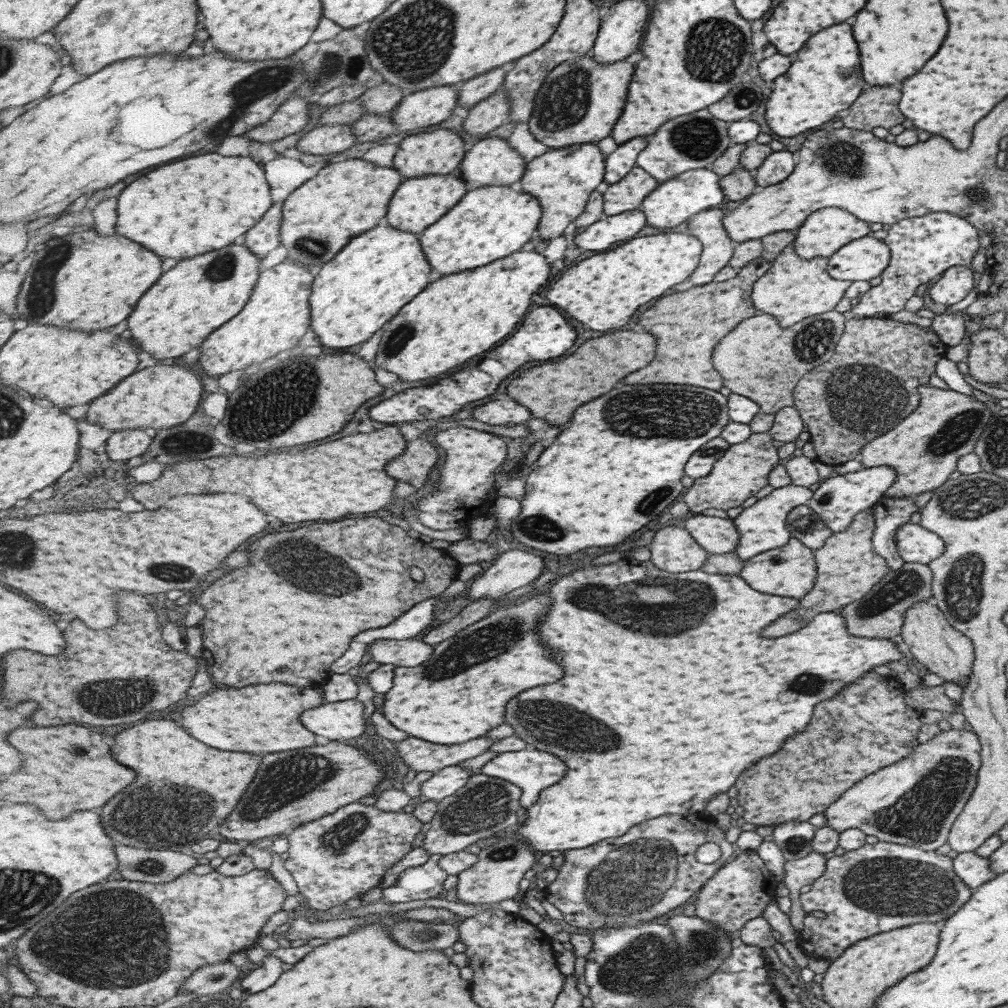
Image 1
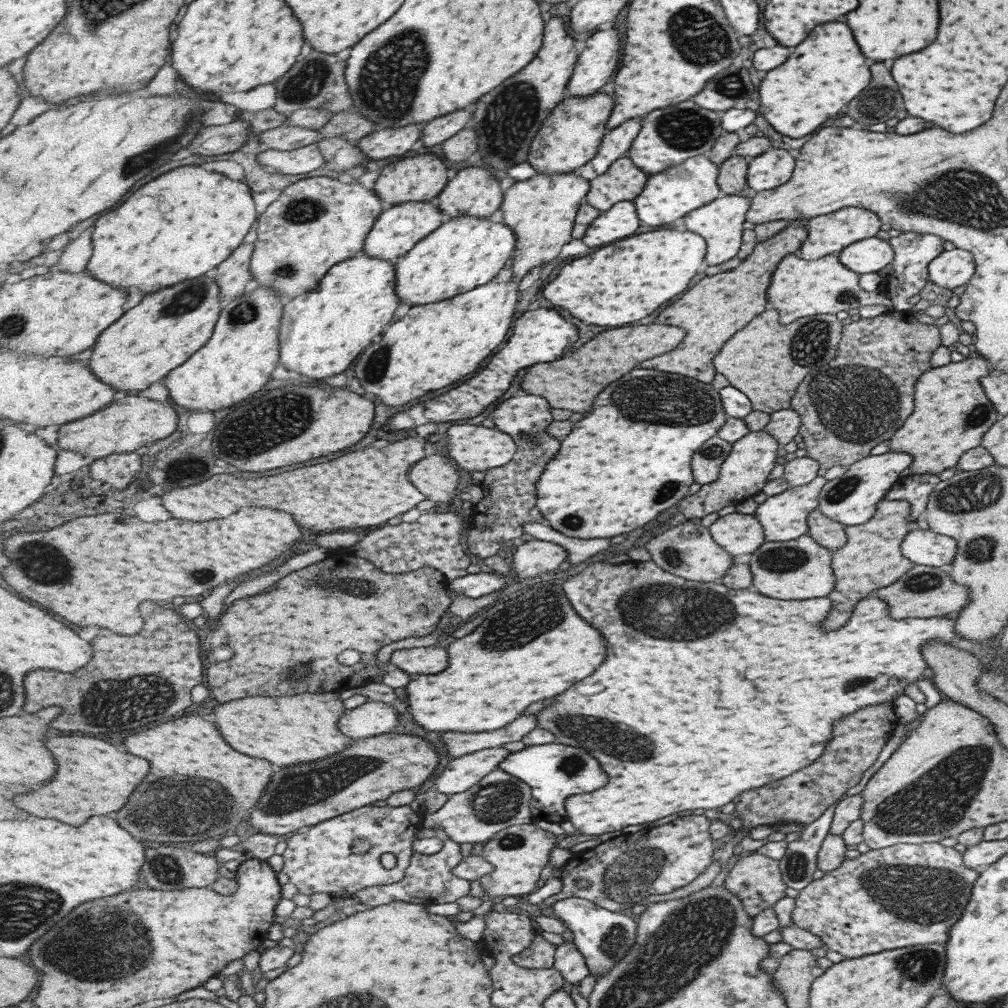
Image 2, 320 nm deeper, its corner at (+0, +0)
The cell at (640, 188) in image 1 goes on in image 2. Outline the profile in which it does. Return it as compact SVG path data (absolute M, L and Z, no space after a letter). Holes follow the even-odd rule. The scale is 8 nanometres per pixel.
M621 157L605 174L590 182L592 187L585 202L602 211L611 210L621 200L635 200L647 186L649 177L631 157Z

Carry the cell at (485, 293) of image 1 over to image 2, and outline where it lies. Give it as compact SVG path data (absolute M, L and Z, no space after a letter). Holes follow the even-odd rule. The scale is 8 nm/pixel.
M491 281L441 302L413 306L403 320L389 325L383 334L378 336L379 340L374 340L364 349L354 366L355 376L367 392L366 395L377 397L389 406L405 406L415 398L425 396L427 392L435 392L459 380L465 380L465 376L477 372L481 364L497 350L497 346L507 340L513 326L517 302L519 282L497 284Z

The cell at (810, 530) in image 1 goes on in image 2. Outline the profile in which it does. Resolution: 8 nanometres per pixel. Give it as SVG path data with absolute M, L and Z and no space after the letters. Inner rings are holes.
M817 509L807 515L806 535L823 548L839 548L845 544L845 526L821 514Z

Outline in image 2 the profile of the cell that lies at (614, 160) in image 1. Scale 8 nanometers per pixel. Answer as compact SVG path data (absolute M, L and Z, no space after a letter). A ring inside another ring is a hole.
M637 118L627 120L620 127L610 129L610 133L604 136L600 151L591 161L597 175L605 174L616 160L627 156L633 141L640 133L641 127L643 127L642 118Z

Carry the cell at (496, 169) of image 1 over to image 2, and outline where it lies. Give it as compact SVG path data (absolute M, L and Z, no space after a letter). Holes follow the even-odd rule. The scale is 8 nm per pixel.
M467 167L461 169L451 179L443 191L437 196L439 207L443 209L447 219L457 218L458 216L476 216L485 218L495 214L502 208L505 192L500 180L497 180L491 169L481 167Z

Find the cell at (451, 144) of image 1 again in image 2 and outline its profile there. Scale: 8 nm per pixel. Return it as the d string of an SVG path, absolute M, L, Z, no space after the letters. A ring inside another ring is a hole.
M424 153L419 156L407 157L381 170L375 191L384 201L384 210L413 200L434 200L447 186L449 171L451 170L447 169L445 158L442 155Z

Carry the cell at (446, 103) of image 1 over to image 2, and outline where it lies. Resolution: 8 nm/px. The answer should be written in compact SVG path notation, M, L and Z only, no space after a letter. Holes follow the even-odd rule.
M419 123L399 128L377 129L358 141L357 145L366 154L367 160L403 156L421 143L420 138L423 136L425 125Z

